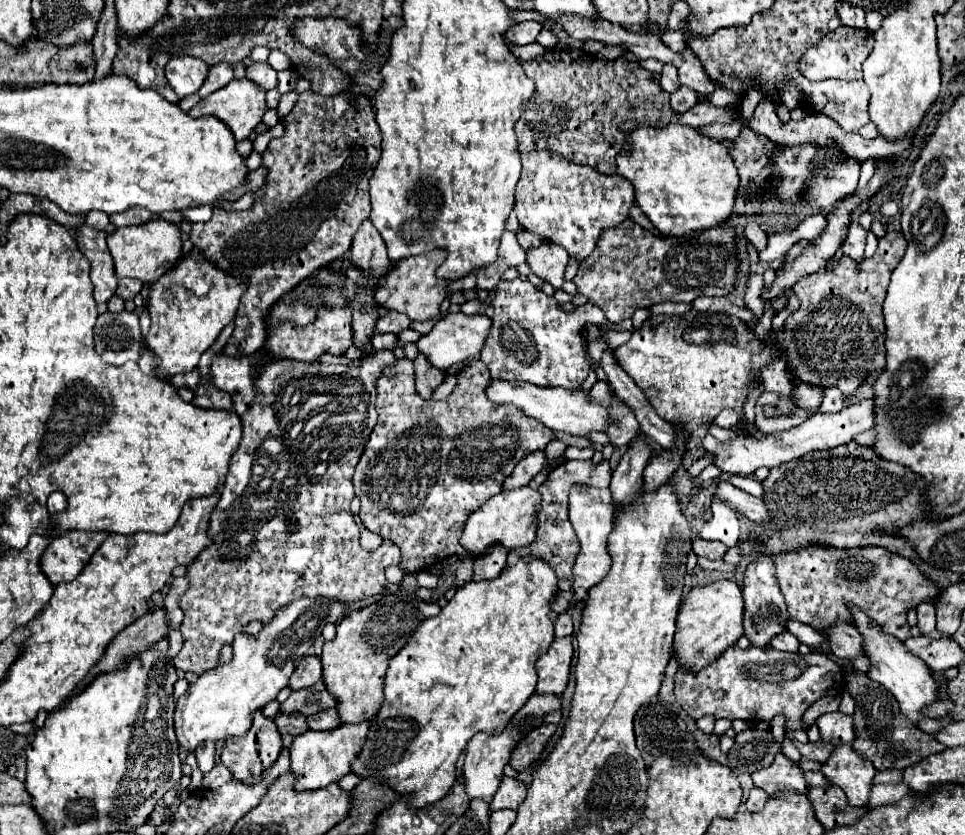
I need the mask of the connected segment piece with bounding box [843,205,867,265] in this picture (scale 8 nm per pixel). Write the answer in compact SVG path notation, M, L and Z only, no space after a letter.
M863 205L853 211L853 225L851 225L851 229L849 229L847 241L843 243L843 253L845 253L849 259L853 259L857 265L865 259L865 257L863 257L863 251L865 251L865 237L867 237L867 231L857 223L857 219L859 219L859 216L862 214L862 210L866 210L866 207Z

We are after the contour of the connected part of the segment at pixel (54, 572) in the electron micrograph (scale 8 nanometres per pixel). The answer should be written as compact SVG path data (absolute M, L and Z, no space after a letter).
M65 533L65 537L55 537L41 555L41 571L53 585L73 581L105 539L107 533Z

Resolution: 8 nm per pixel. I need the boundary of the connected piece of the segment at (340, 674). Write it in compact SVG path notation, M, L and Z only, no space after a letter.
M387 595L361 611L349 613L337 625L335 639L323 645L321 665L325 687L337 701L337 713L343 723L361 723L377 715L383 701L383 679L389 659L401 651L423 619L437 613L439 605L435 603L423 603L411 597L397 601L395 595Z

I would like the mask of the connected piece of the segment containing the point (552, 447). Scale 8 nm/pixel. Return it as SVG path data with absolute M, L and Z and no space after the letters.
M551 441L551 443L547 445L547 449L545 449L545 455L547 455L547 465L545 465L545 469L555 467L557 461L565 455L565 447L563 447L563 443L561 443L561 441Z

